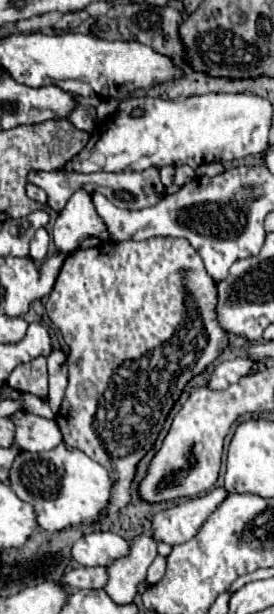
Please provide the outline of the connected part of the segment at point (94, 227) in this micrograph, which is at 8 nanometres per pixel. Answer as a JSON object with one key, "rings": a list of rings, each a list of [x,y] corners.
{"rings":[[[78,190],[68,200],[66,208],[58,214],[54,228],[54,242],[62,254],[70,254],[78,248],[78,242],[86,236],[106,238],[106,226],[94,210],[90,192]]]}

